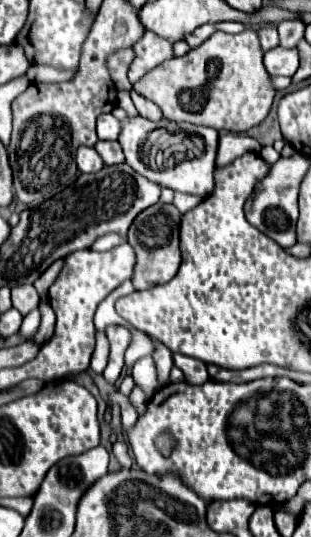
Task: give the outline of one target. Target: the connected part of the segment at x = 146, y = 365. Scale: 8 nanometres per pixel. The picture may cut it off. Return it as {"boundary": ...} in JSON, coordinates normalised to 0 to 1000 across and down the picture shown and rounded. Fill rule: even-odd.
{"boundary":[[[447,667],[447,674],[434,674],[428,682],[428,708],[434,715],[447,715],[473,741],[492,741],[492,734],[511,726],[511,711],[505,711],[505,689],[492,678],[492,667]]]}

